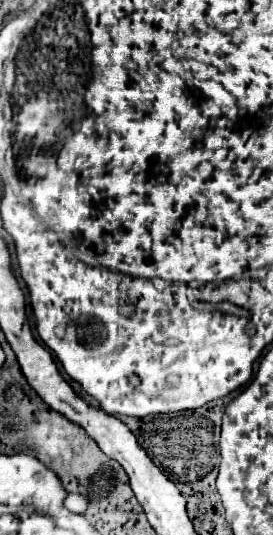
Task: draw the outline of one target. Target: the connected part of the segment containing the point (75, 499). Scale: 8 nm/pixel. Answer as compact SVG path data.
M70 493L68 497L66 497L66 503L64 503L70 511L74 511L74 513L84 513L86 511L86 507L88 507L88 499L86 497L82 497L82 495L78 495L78 493Z

